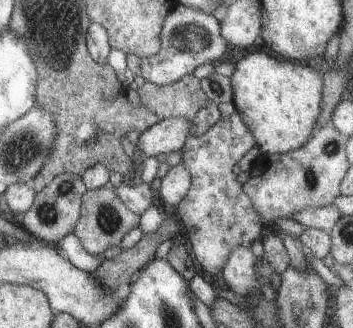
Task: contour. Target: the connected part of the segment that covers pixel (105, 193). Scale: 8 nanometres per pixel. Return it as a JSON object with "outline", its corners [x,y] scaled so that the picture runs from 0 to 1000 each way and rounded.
{"outline":[[[306,564],[269,576],[246,576],[229,604],[229,655],[212,683],[210,713],[221,720],[227,747],[266,780],[295,768],[312,750],[340,744],[340,735],[374,698],[391,698],[399,659],[365,637],[348,607]]]}

